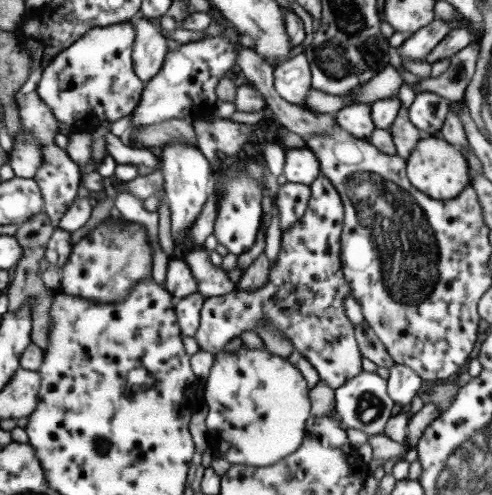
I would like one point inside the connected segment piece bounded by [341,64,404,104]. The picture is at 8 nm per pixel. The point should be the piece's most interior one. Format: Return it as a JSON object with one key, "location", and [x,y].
{"location":[385,84]}

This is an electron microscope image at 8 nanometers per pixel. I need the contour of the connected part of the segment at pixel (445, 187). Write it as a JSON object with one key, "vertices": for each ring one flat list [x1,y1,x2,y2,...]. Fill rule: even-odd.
{"vertices":[[423,135,407,158,405,174,416,189,429,198,448,201,457,198,462,190,470,186,466,155,458,146,450,145,444,138]]}

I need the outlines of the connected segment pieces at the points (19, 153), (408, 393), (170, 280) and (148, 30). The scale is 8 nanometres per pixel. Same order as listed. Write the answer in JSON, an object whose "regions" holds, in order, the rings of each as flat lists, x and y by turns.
{"regions":[[[22,124,9,159,15,176,36,179,36,175,44,167,45,160,43,142]],[[394,363,390,368,387,382,387,393,394,403,402,406,411,402,415,394,420,390,420,384,424,381,418,376,412,367]],[[172,258,168,267,167,289,175,296,176,300,192,296,201,292,199,280,193,273,193,268,184,258]],[[141,16,139,19,132,19,131,23,139,31,136,41,136,72,144,82,149,83,162,72,166,64,170,54,168,40,158,21]]]}

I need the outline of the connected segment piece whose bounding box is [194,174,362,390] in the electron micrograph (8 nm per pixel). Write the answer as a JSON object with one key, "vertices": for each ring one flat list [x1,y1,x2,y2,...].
{"vertices":[[320,174,309,187,312,198,307,206,307,213,304,214,303,220,296,224,296,228,283,234,281,252,273,264,270,282,254,292,238,288,233,293,209,298,202,312,200,330,194,337,200,349,208,350,215,355,222,352,234,338,240,338,248,330,256,332,261,322,269,320,275,330,285,334,294,343,296,351,304,354,321,380,336,390,362,373,362,356,360,356,361,352,358,352,359,342,354,338,354,326,344,310,344,299,351,296,351,286,345,279,340,264,340,242,345,209,338,190,334,189,328,176]]}

